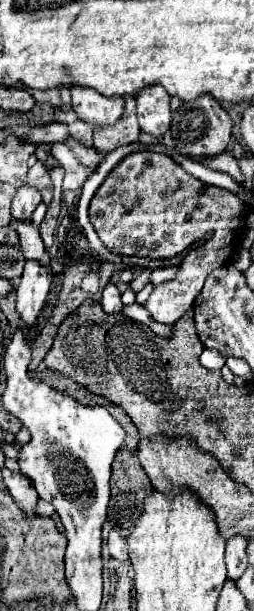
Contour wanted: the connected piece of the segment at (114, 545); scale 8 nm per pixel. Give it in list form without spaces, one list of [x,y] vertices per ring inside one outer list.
[[[117,529],[110,531],[109,537],[106,540],[106,545],[111,557],[120,561],[129,559],[125,536],[123,536]]]

